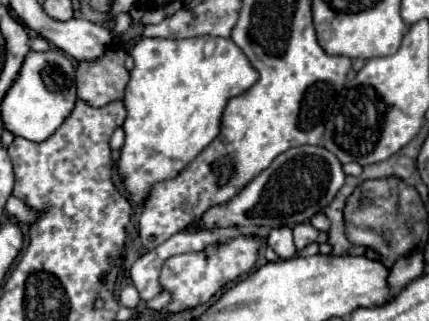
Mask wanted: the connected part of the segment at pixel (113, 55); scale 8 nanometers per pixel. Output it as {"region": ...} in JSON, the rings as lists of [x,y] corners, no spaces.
{"region":[[[118,46],[108,48],[96,60],[76,62],[78,98],[92,106],[104,106],[110,100],[124,96],[128,70],[124,66],[126,52]]]}

